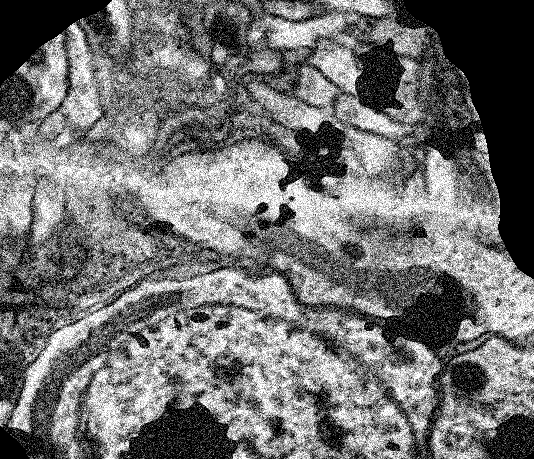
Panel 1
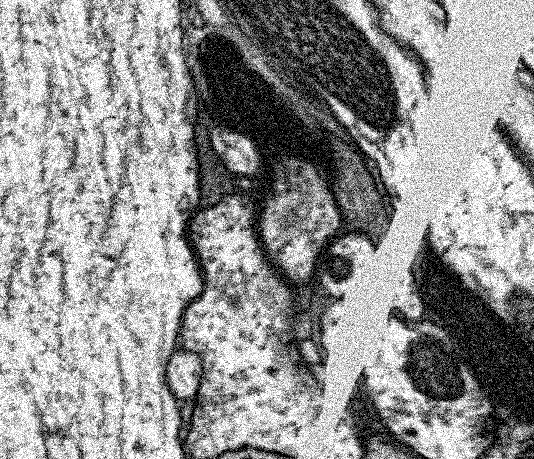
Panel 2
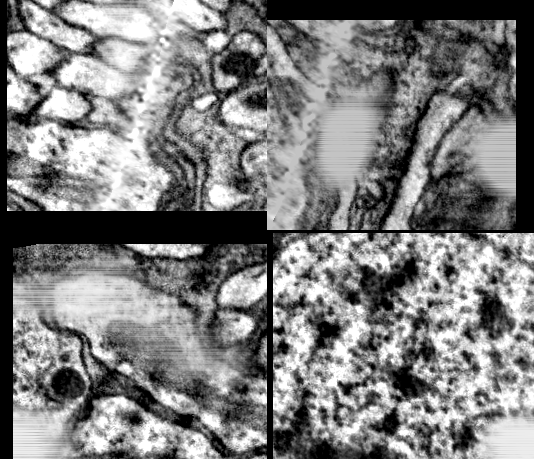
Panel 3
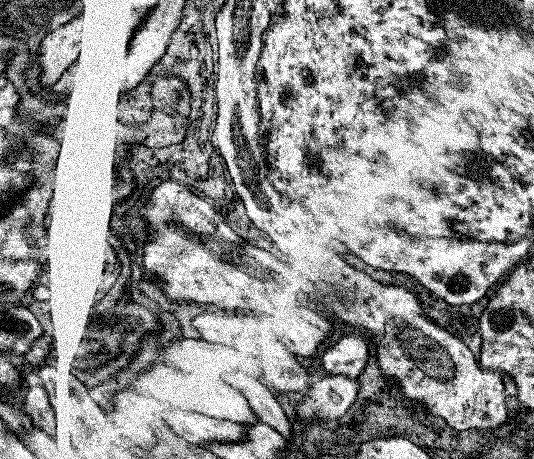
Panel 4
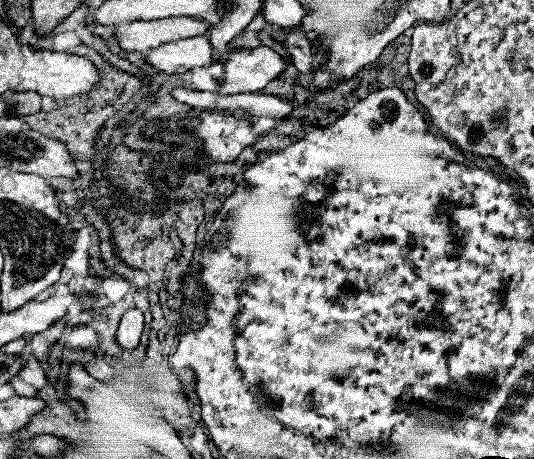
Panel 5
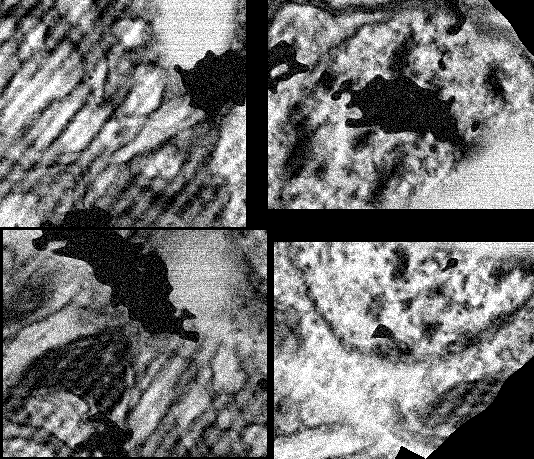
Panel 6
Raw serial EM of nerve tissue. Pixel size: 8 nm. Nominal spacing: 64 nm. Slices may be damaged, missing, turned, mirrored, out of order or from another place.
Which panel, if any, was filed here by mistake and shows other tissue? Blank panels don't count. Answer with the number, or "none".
2

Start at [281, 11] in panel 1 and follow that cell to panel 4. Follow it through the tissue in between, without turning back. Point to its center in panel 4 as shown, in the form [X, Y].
[36, 406]

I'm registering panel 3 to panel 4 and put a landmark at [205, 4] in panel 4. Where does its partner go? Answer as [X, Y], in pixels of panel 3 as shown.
[370, 205]

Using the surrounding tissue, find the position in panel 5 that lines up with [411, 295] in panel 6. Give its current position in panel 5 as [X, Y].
[319, 365]

